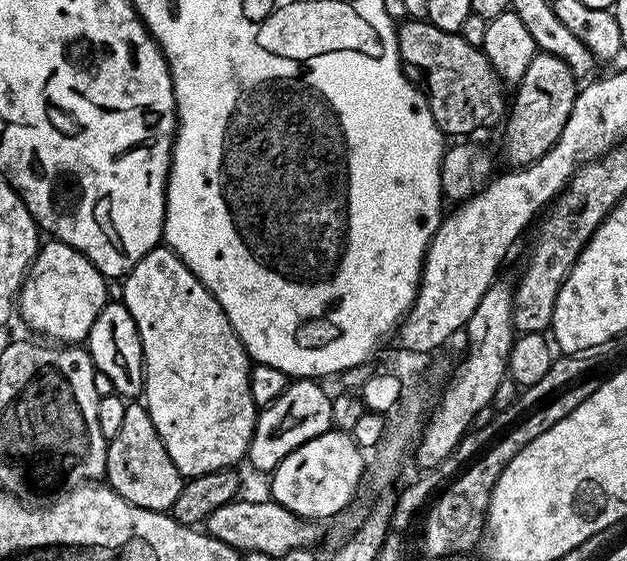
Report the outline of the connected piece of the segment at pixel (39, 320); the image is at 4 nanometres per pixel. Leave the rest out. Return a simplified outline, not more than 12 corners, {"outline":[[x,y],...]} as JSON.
{"outline":[[48,241],[18,315],[64,345],[87,340],[109,302],[80,251]]}

